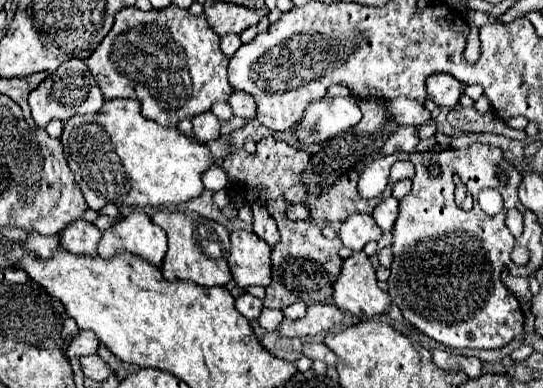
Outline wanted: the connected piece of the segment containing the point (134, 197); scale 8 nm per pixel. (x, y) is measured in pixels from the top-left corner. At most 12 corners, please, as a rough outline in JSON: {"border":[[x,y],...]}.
{"border":[[113,98],[65,122],[91,210],[205,192],[211,150]]}

